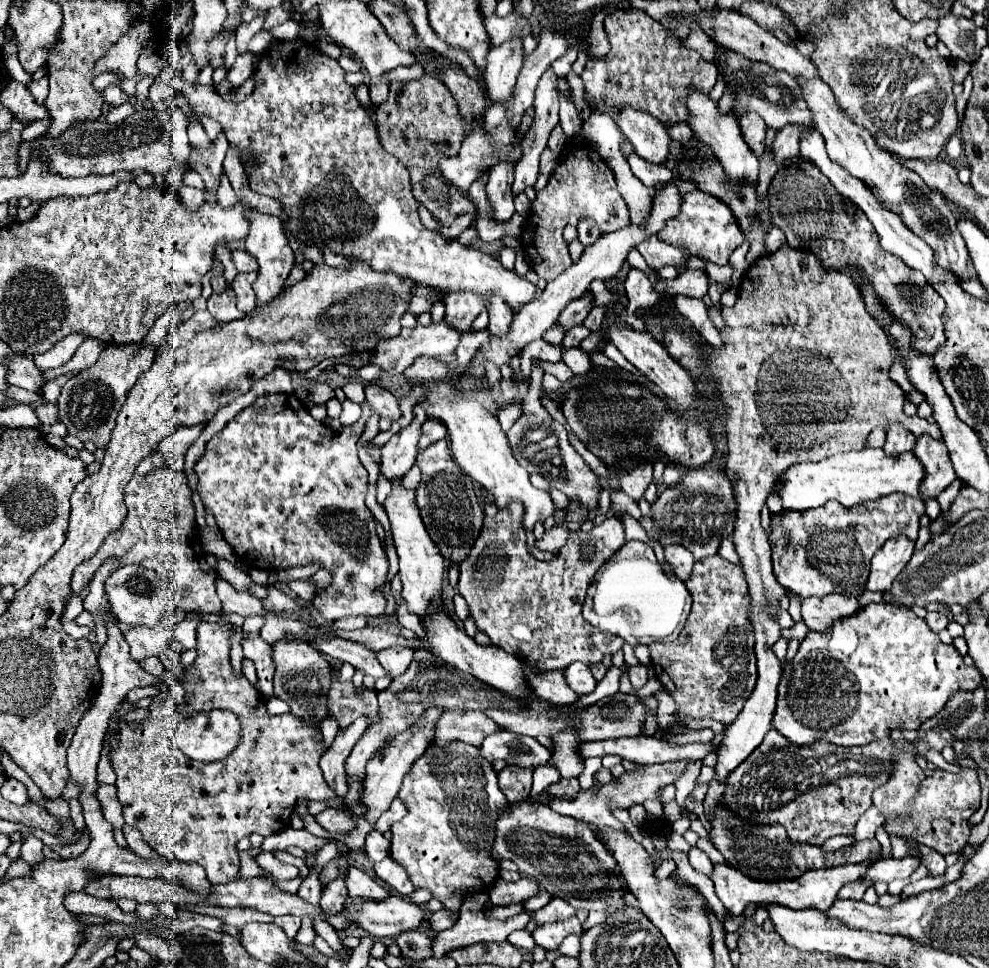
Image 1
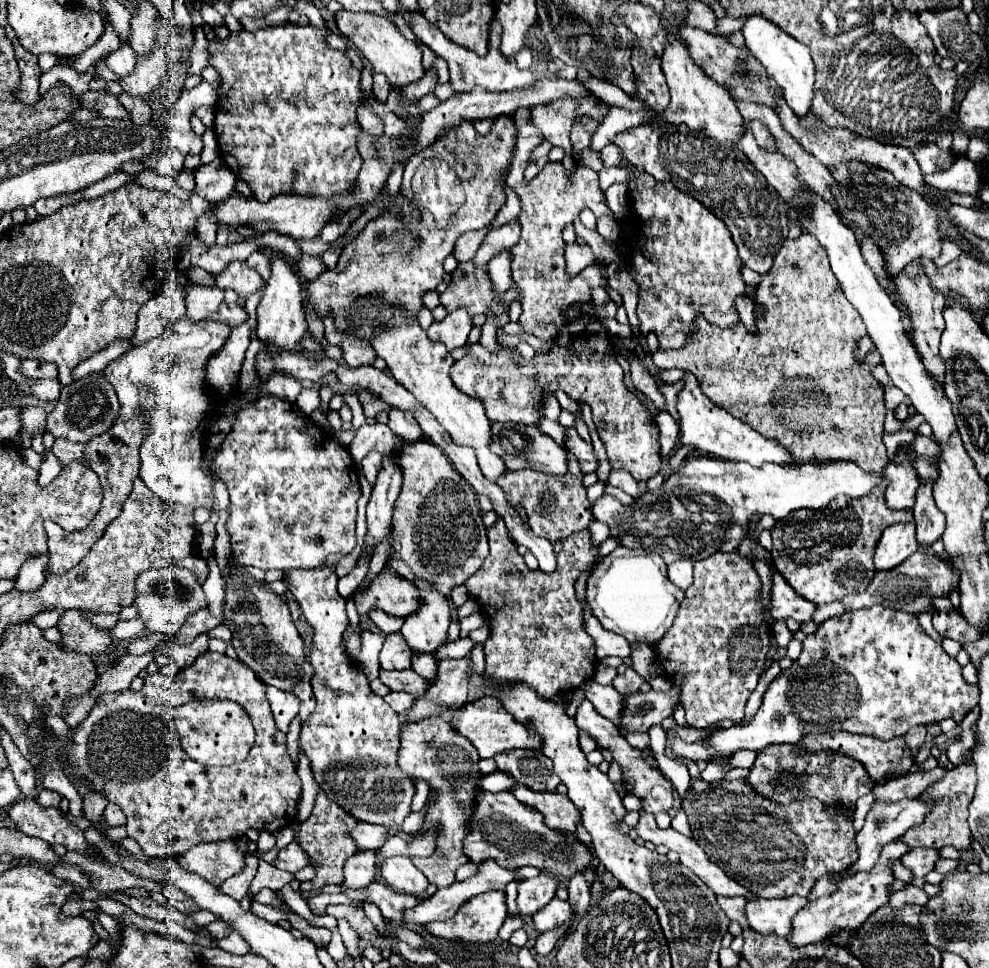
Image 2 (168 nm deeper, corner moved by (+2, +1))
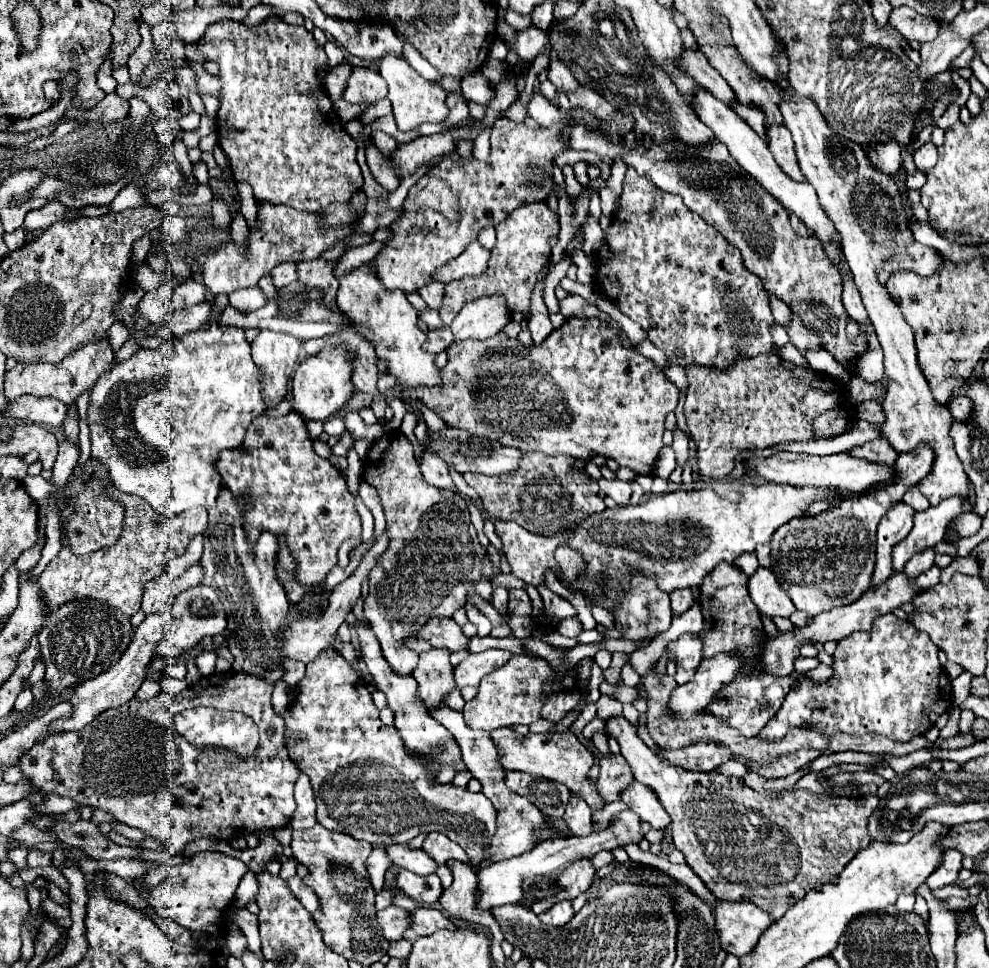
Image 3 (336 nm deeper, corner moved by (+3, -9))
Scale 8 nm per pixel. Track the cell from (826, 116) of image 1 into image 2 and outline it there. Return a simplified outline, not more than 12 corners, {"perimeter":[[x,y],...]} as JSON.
{"perimeter":[[759,15],[747,49],[783,87],[797,115],[815,95],[809,47]]}

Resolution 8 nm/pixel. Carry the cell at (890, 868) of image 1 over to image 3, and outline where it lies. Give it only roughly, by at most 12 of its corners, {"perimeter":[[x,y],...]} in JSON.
{"perimeter":[[946,849],[944,863],[926,883],[932,889],[958,879],[964,855]]}

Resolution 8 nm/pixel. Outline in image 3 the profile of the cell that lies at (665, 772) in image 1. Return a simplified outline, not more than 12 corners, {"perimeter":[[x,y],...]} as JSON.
{"perimeter":[[460,711],[430,715],[456,739],[466,767],[498,811],[488,863],[530,851],[544,813],[500,777],[490,733]]}

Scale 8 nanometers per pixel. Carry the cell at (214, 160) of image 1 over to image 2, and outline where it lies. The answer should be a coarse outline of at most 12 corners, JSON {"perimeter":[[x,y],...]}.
{"perimeter":[[207,81],[185,91],[166,116],[167,137],[183,155],[201,155],[189,119],[215,103]]}

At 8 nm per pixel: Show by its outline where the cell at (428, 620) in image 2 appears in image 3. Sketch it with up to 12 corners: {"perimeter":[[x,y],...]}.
{"perimeter":[[450,651],[420,653],[414,679],[426,709],[456,689]]}

